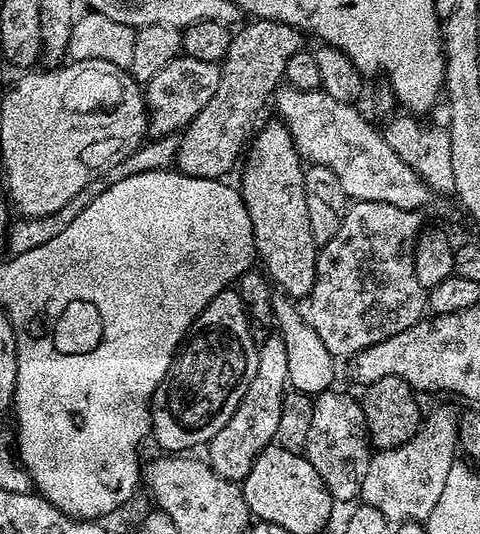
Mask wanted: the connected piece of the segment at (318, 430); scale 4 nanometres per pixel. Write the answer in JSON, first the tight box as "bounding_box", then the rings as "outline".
{"bounding_box":[304,390,372,502],"outline":[[[329,390],[313,397],[314,409],[304,455],[335,502],[359,499],[364,474],[372,455],[372,445],[366,434],[364,410],[357,399],[346,392]]]}

